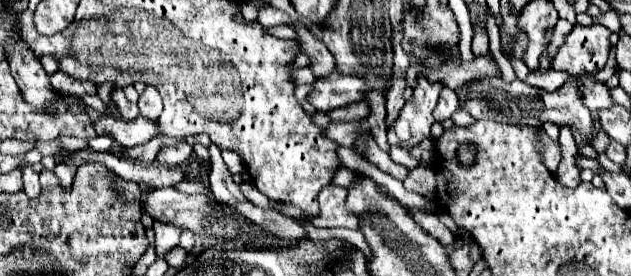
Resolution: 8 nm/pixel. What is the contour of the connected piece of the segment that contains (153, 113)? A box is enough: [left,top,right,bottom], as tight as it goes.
[139,86,163,120]

